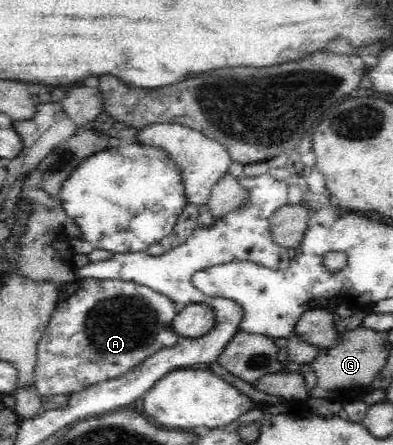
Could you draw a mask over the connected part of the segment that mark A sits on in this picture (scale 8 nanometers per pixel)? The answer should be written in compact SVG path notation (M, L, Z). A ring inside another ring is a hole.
M76 279L65 286L38 344L33 385L40 396L74 395L95 384L133 372L148 356L174 347L181 339L172 329L176 303L145 285L121 280Z

